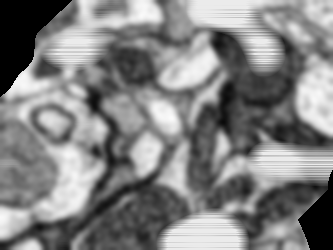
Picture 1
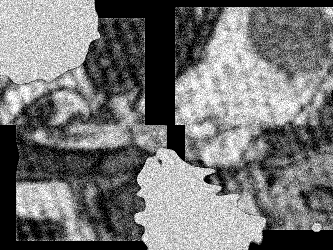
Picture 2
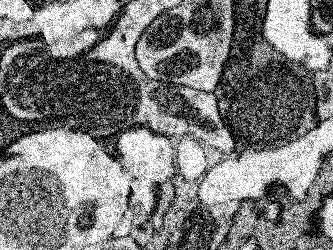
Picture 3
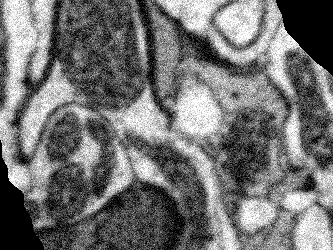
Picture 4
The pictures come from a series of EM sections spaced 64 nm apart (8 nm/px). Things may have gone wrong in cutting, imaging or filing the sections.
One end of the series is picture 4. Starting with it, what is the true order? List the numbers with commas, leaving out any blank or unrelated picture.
4, 1, 3, 2

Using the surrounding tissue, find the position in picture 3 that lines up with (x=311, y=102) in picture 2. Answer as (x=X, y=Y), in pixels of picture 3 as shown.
(x=101, y=240)

